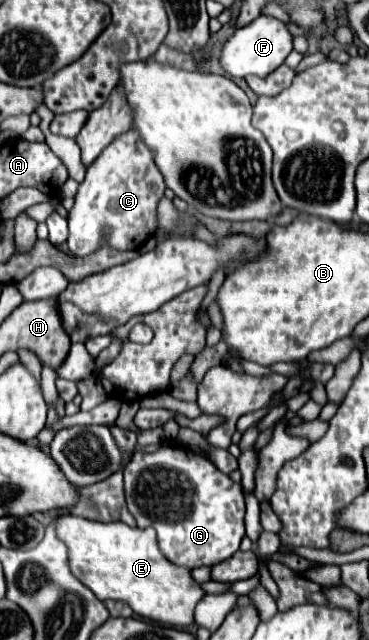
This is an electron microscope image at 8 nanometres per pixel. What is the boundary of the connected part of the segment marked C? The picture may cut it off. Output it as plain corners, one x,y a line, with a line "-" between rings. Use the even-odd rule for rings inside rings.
131,127
127,133
117,135
105,151
87,167
85,181
79,185
79,191
75,195
75,205
69,211
69,239
67,245
73,255
89,255
99,247
101,241
101,227
109,225
111,227
111,245
119,251
127,249
139,249
155,231
155,213
157,213
157,203
163,197
165,183
163,175
157,169
153,161
153,151
145,145
141,135

